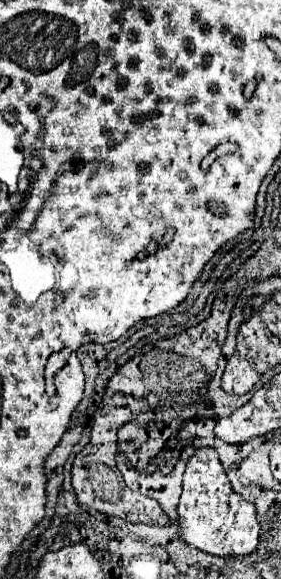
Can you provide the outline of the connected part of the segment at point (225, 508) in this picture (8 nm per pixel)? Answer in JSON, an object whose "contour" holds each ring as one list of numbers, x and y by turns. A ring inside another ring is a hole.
{"contour":[[200,447,186,463,184,491,178,505,178,527,182,539,204,553,216,557,250,555,260,543,260,523,256,519,256,505,232,491,226,471,212,447]]}

